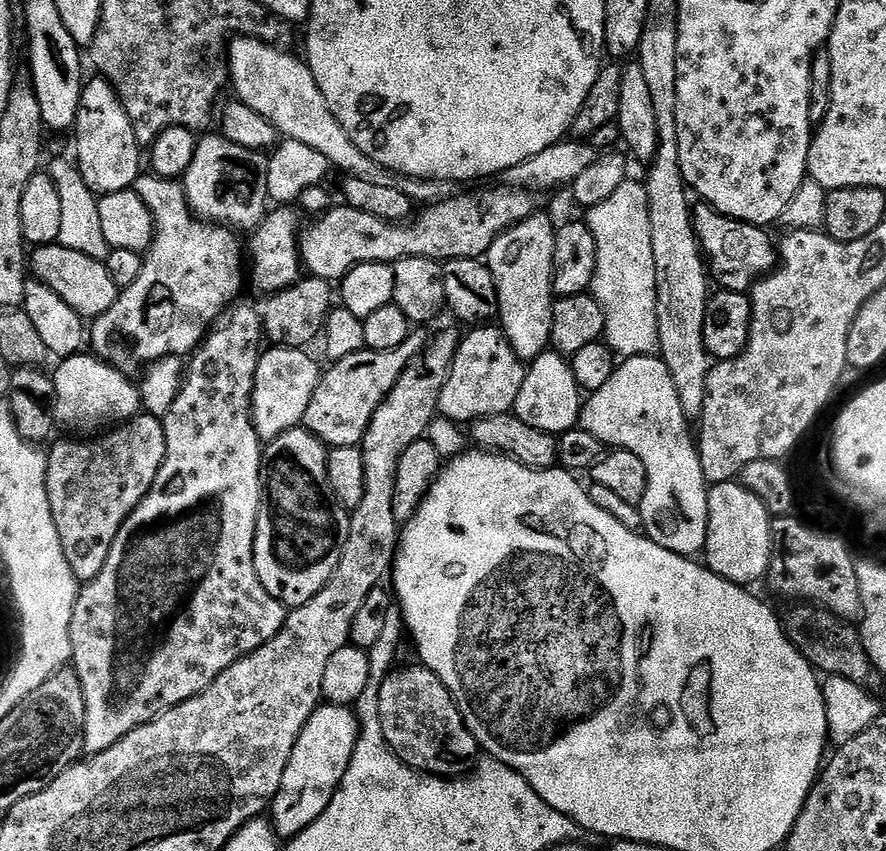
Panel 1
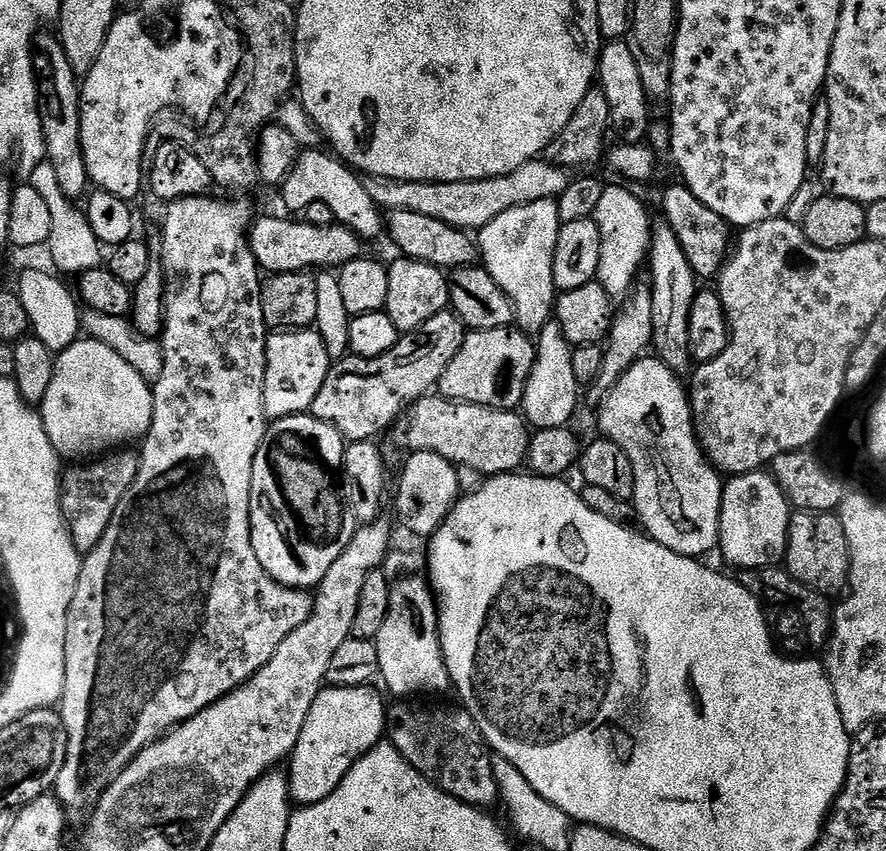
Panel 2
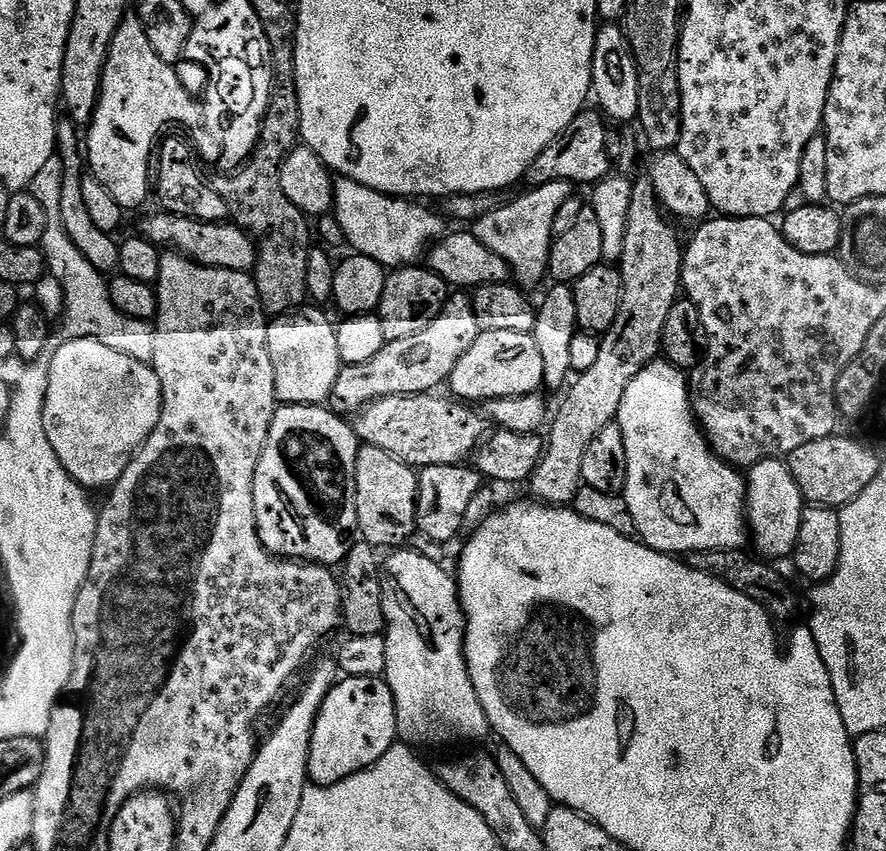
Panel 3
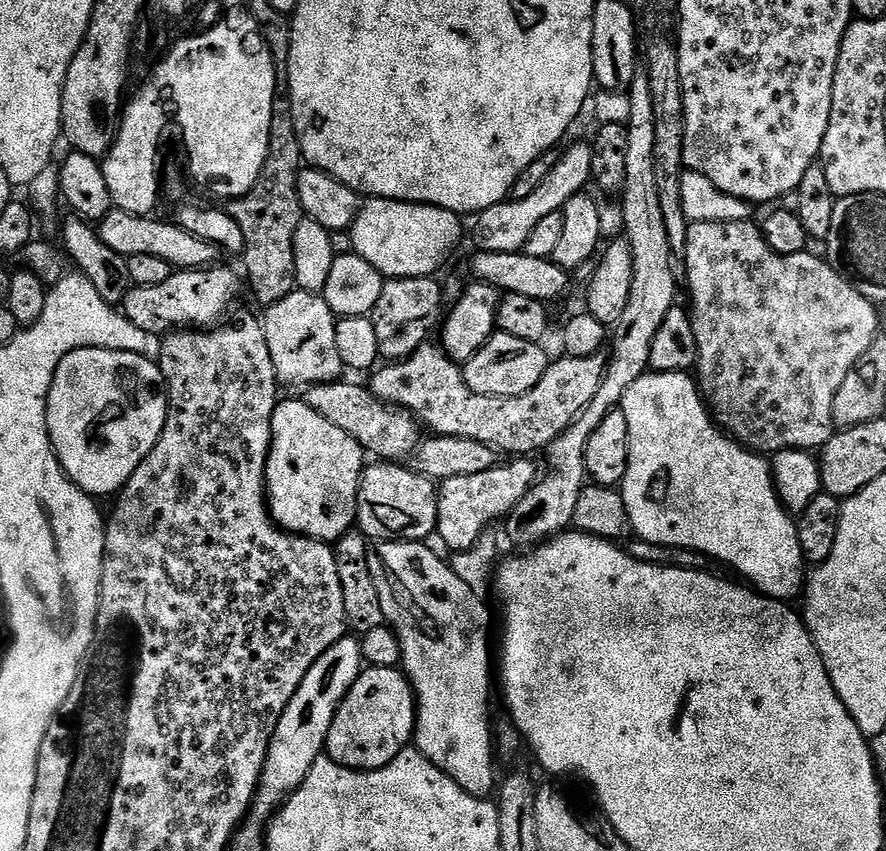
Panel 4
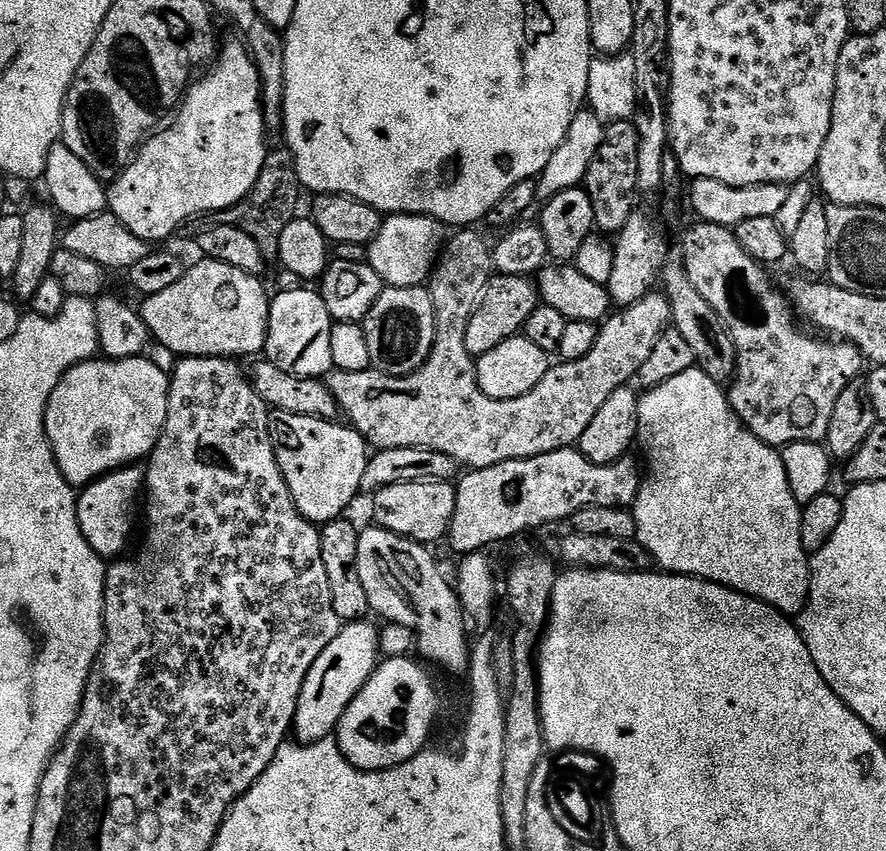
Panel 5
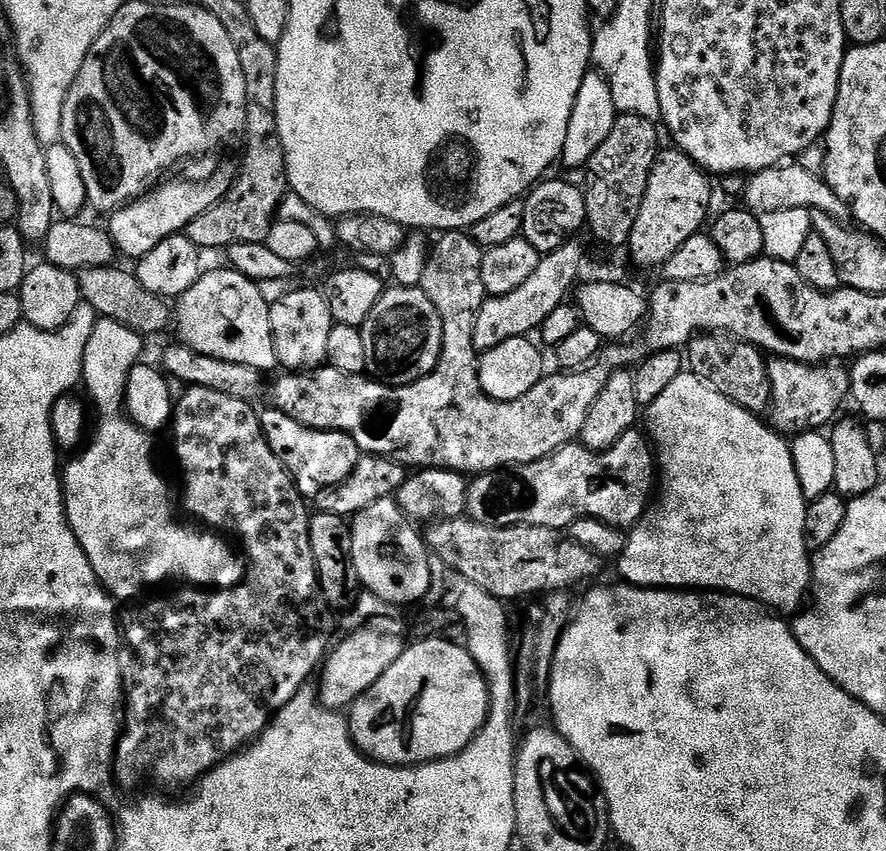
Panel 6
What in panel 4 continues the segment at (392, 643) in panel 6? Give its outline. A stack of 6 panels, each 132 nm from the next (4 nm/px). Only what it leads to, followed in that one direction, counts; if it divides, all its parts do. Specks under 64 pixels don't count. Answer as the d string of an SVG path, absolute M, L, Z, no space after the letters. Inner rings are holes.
M356 638L338 641L318 658L318 662L314 662L314 666L310 666L294 698L290 698L286 710L282 710L282 718L278 718L278 726L270 738L260 786L256 789L256 798L250 809L251 819L267 821L274 810L304 785L306 774L310 774L316 759L325 755L334 714L361 671L360 641Z

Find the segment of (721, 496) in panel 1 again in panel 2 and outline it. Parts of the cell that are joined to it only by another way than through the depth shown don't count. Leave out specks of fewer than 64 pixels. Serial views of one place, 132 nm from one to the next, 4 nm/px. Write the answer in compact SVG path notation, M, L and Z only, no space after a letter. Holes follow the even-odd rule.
M771 471L733 476L725 483L720 515L718 552L736 568L763 570L779 565L788 552L788 527L794 512Z

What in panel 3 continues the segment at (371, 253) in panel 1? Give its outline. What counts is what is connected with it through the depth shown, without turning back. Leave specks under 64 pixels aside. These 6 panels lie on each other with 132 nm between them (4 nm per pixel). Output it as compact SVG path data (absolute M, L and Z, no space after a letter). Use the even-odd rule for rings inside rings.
M157 211L157 216L148 216L141 222L139 231L145 240L157 246L171 246L181 256L196 261L204 268L221 268L251 273L256 267L256 242L236 224L221 222L207 224L205 220L191 220L172 212Z

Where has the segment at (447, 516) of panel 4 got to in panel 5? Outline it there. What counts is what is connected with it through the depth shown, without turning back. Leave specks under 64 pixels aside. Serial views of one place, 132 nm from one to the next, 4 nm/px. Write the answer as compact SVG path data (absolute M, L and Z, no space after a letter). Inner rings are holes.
M575 447L468 470L456 484L456 505L446 544L459 554L483 553L487 544L508 540L519 532L528 532L543 524L567 521L583 508L614 506L631 509L636 503L641 479L641 465L639 468L632 458L613 464L595 464Z

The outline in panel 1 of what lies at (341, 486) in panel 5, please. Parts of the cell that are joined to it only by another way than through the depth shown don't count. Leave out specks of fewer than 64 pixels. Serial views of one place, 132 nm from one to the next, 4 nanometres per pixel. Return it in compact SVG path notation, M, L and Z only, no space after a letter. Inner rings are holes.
M303 426L286 430L286 434L278 434L278 438L267 441L262 448L260 457L260 509L258 510L258 522L254 534L254 570L258 574L266 594L270 594L278 602L282 602L285 608L289 610L301 608L306 602L310 602L310 598L314 598L314 594L318 594L322 590L322 586L326 586L326 582L330 582L330 574L334 574L334 570L338 566L338 558L344 545L344 536L348 532L349 513L336 503L336 497L328 482L328 453L329 449L325 444L314 434L310 434L308 429Z

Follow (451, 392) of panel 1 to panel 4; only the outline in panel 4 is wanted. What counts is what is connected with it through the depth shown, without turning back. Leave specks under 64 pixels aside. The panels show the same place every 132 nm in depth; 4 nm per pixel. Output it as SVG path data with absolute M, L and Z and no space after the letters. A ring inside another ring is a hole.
M497 331L488 339L486 346L482 346L482 350L478 350L478 354L474 354L474 358L470 358L468 363L463 365L462 371L474 394L521 396L529 392L548 369L550 356L547 356L544 350L539 344Z

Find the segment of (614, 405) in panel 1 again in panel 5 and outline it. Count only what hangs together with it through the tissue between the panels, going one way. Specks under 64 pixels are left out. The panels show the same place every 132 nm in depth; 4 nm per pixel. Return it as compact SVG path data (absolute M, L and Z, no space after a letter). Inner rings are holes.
M701 368L686 370L686 374L677 374L670 378L670 382L662 382L662 386L647 389L640 396L638 406L638 433L639 447L644 447L644 456L648 459L648 468L643 473L640 481L640 489L636 495L636 503L630 511L636 523L636 539L640 541L640 547L644 549L649 557L657 560L659 567L669 574L678 576L696 576L700 580L708 580L711 584L721 584L741 592L754 600L761 600L777 608L789 618L799 617L800 611L808 601L810 590L810 574L808 566L810 563L809 553L802 546L802 530L800 529L801 504L796 501L790 490L790 482L786 478L786 466L784 457L777 449L764 444L754 435L750 429L745 428L744 423L736 416L736 411L728 404L725 389L717 384L714 378L710 378Z

